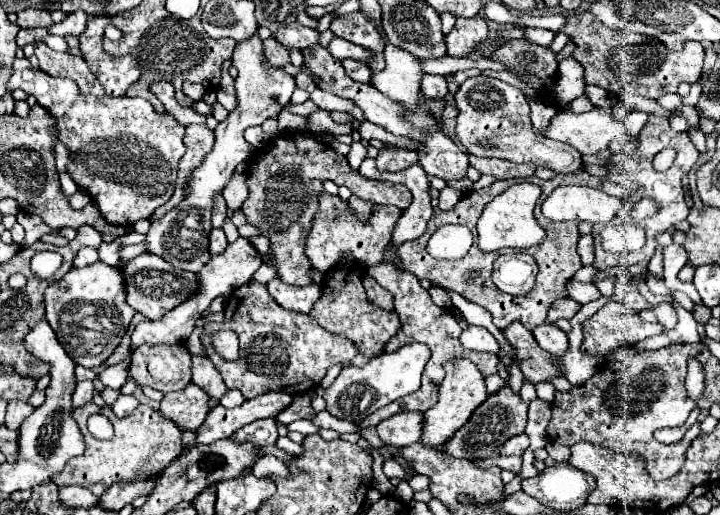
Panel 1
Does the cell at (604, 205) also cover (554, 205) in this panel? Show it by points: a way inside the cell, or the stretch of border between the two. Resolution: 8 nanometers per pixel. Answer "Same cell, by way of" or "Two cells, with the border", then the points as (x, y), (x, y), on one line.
Same cell, by way of (579, 202)

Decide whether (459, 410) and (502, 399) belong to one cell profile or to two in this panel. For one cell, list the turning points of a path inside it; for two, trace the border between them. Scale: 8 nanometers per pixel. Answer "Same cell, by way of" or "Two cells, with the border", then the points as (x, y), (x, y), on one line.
Two cells, with the border (439, 448), (461, 426), (467, 423), (470, 415), (487, 400), (488, 395)

